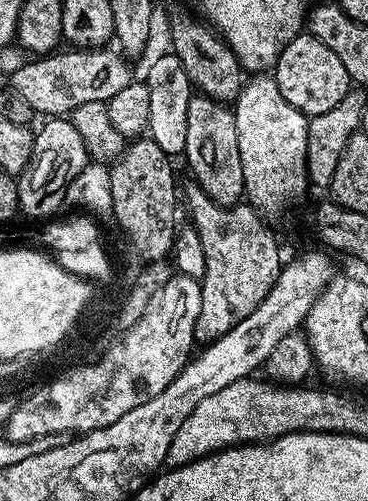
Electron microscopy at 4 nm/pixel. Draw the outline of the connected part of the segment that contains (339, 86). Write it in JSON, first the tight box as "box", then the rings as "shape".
{"box":[272,35,352,118],"shape":[[[300,35],[292,39],[282,48],[278,62],[272,70],[274,82],[278,84],[280,95],[292,107],[306,114],[307,118],[324,115],[324,111],[332,111],[346,93],[351,92],[352,82],[344,63],[336,59],[336,55],[320,39],[309,35]]]}

